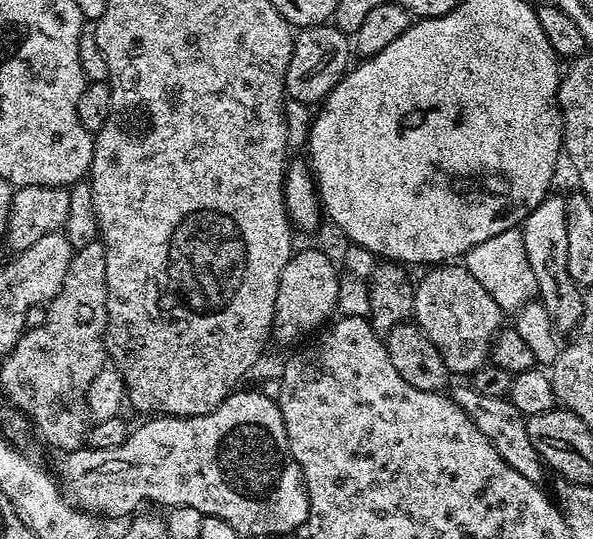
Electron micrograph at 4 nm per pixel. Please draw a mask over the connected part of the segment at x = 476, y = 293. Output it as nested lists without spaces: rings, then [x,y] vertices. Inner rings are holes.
[[[439,263],[427,268],[414,285],[413,320],[440,351],[451,374],[469,375],[487,364],[490,345],[503,328],[504,312],[462,263]]]

